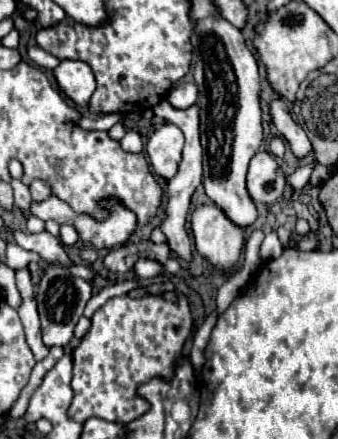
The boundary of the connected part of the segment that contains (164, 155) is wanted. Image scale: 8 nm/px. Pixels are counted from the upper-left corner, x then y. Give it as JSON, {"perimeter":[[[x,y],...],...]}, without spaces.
{"perimeter":[[[174,124],[160,126],[148,140],[146,150],[150,156],[150,164],[162,178],[170,180],[178,172],[178,162],[184,146],[182,130]]]}

